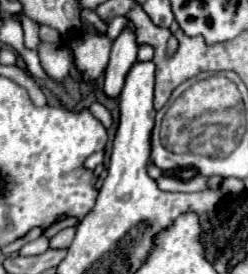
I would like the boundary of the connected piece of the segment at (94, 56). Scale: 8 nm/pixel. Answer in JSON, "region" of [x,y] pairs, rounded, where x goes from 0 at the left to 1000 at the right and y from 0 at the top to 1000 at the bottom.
{"region":[[[472,58],[440,73],[431,124],[343,124],[335,139],[286,146],[278,168],[302,197],[302,241],[335,263],[335,285],[351,299],[375,299],[415,270],[435,241],[448,161],[504,109],[504,95],[536,95],[528,73]]]}

